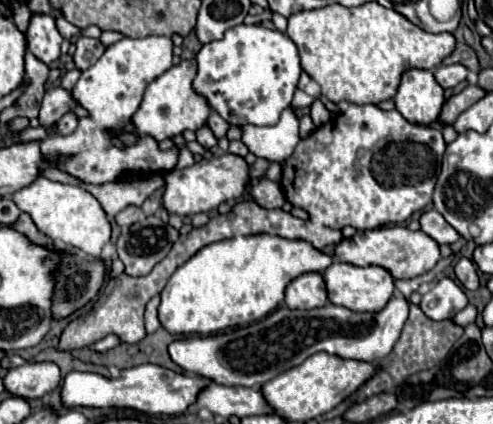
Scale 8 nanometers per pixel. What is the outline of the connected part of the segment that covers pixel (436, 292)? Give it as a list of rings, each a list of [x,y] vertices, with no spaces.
[[[442,279],[430,289],[420,303],[420,309],[424,311],[426,317],[434,321],[446,321],[454,319],[458,311],[462,311],[468,305],[468,299],[464,291],[452,281],[452,279]]]

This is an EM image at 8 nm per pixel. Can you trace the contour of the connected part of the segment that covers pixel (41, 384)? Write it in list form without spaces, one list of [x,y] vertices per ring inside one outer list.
[[[28,363],[16,369],[10,369],[4,377],[6,389],[24,399],[44,397],[62,383],[62,375],[56,363]]]

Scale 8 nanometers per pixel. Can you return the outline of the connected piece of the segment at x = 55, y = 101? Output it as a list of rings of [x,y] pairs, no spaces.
[[[52,87],[46,91],[42,107],[40,107],[40,125],[48,127],[56,123],[66,111],[78,107],[78,101],[72,97],[72,91],[64,87]]]

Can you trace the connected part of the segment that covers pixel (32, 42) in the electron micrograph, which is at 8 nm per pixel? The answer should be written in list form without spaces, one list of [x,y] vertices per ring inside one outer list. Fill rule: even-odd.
[[[32,13],[28,21],[28,49],[46,65],[56,61],[60,57],[60,45],[62,35],[56,27],[56,19],[48,13]]]

